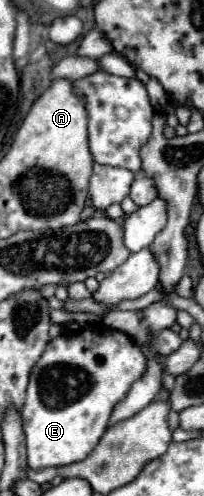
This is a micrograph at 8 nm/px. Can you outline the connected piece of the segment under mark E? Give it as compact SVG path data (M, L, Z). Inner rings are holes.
M91 325L79 333L51 339L31 371L27 399L21 409L29 469L39 471L83 461L107 431L113 407L127 395L131 383L143 371L145 357L141 349L131 337L115 329Z

